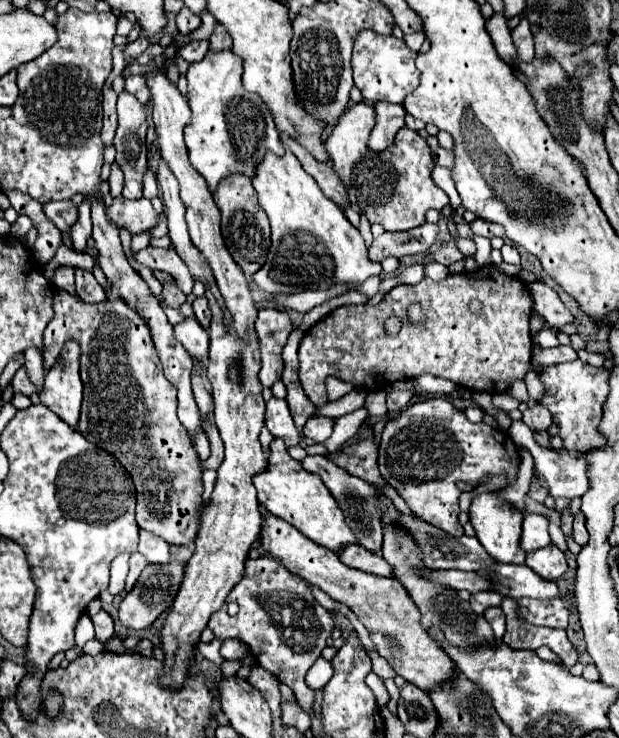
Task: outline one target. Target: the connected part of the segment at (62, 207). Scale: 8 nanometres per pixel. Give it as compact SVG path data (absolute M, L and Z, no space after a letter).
M47 202L43 206L47 218L61 230L63 234L63 242L67 244L67 248L73 248L73 242L71 242L71 226L77 222L79 218L79 212L77 212L77 206L73 202Z

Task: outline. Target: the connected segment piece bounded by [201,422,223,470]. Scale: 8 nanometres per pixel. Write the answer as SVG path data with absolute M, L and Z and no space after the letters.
M213 422L207 426L207 434L209 434L209 442L211 442L211 456L207 462L201 462L203 470L205 468L219 468L223 462L223 442L221 442L219 432L217 432Z

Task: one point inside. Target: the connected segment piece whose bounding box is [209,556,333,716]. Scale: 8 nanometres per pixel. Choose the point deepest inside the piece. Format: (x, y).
(286, 629)

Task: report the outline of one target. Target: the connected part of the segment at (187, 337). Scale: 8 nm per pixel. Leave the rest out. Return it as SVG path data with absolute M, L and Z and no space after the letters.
M187 318L181 324L173 326L175 338L185 346L191 358L197 358L205 362L205 354L209 348L209 334L201 328L201 324L195 318Z

